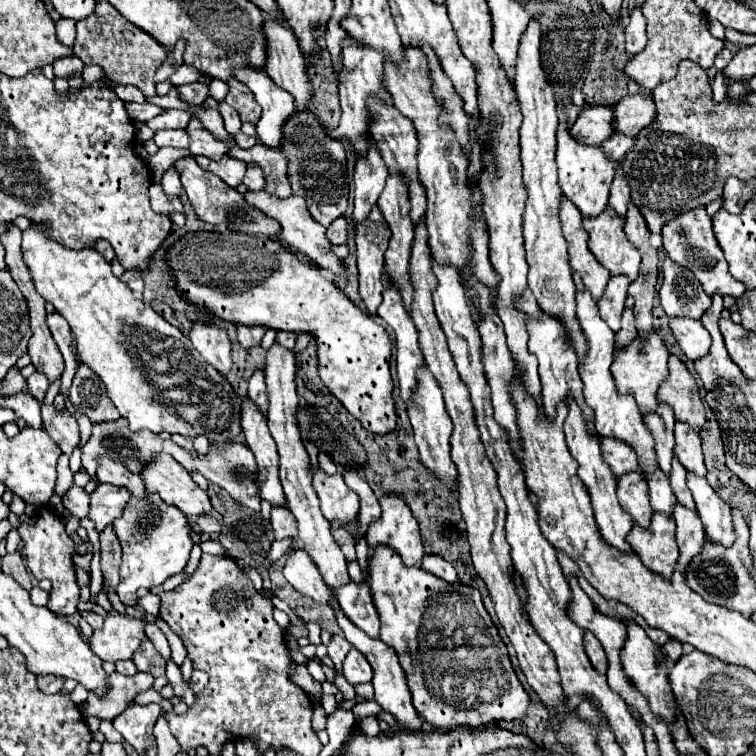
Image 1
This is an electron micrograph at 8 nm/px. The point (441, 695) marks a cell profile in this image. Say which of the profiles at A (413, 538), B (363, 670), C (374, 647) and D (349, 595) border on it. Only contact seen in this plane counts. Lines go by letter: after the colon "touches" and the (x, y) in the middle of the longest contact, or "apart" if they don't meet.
A: touches (396, 553)
B: apart
C: touches (406, 679)
D: touches (374, 607)

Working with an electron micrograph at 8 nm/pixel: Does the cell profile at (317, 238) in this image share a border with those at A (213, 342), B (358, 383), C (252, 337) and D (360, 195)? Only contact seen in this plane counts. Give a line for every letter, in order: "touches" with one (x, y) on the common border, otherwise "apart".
A: apart
B: touches (285, 244)
C: apart
D: apart

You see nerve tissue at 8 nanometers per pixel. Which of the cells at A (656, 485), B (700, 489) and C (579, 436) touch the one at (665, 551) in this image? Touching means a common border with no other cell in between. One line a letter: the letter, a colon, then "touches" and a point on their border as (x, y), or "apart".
A: touches (662, 513)
B: apart
C: touches (628, 542)

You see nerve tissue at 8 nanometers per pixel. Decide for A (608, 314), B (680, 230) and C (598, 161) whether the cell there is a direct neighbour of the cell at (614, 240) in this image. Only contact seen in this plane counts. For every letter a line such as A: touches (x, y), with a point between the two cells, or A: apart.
A: touches (622, 274)
B: apart
C: touches (596, 216)

